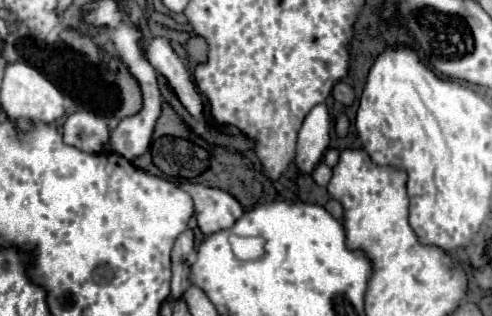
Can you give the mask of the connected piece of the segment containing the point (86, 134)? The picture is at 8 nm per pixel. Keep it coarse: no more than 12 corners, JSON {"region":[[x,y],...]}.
{"region":[[90,111],[68,115],[66,145],[100,153],[108,143],[106,123]]}

